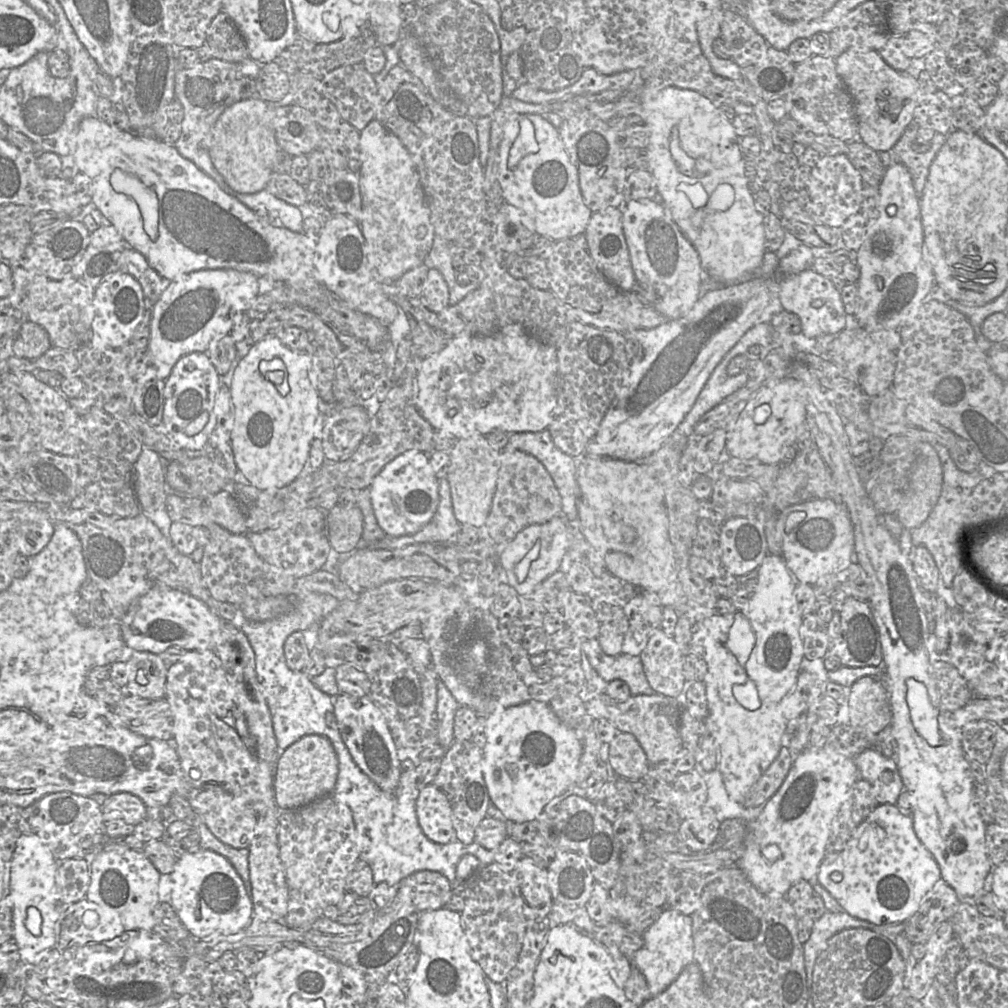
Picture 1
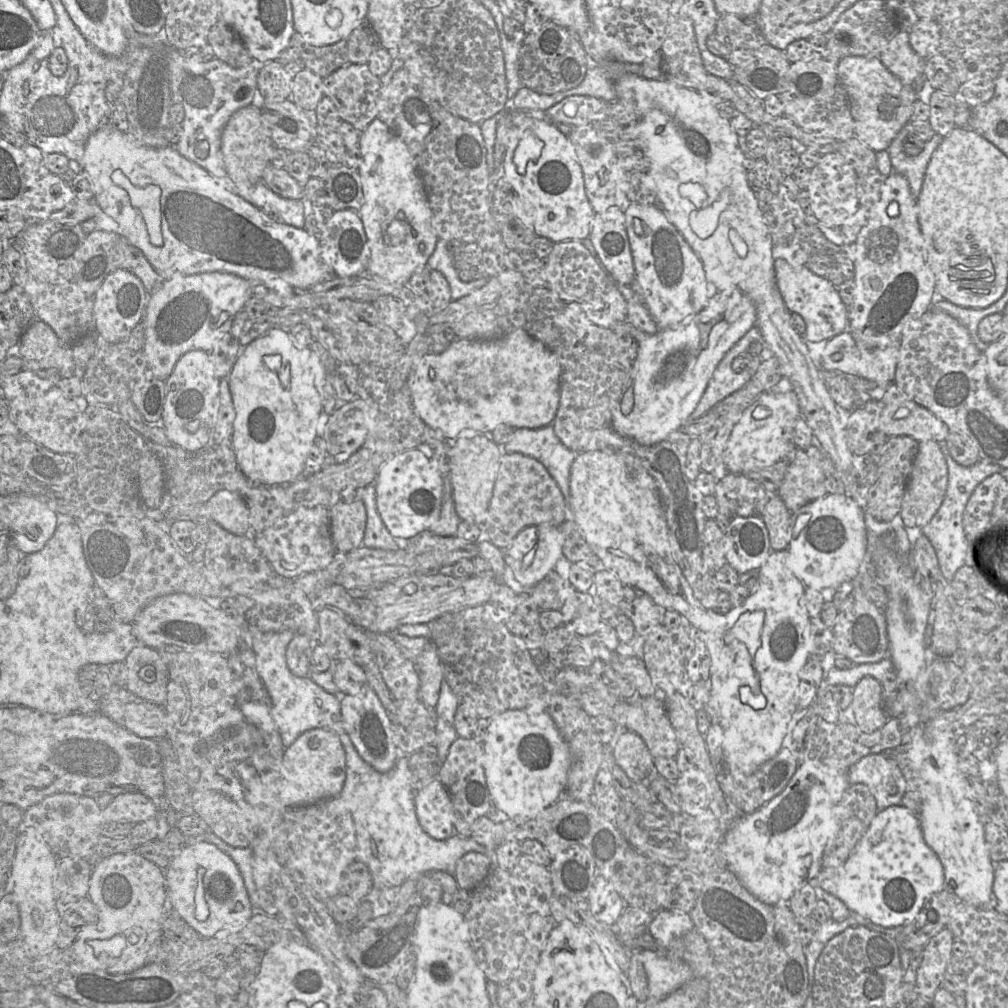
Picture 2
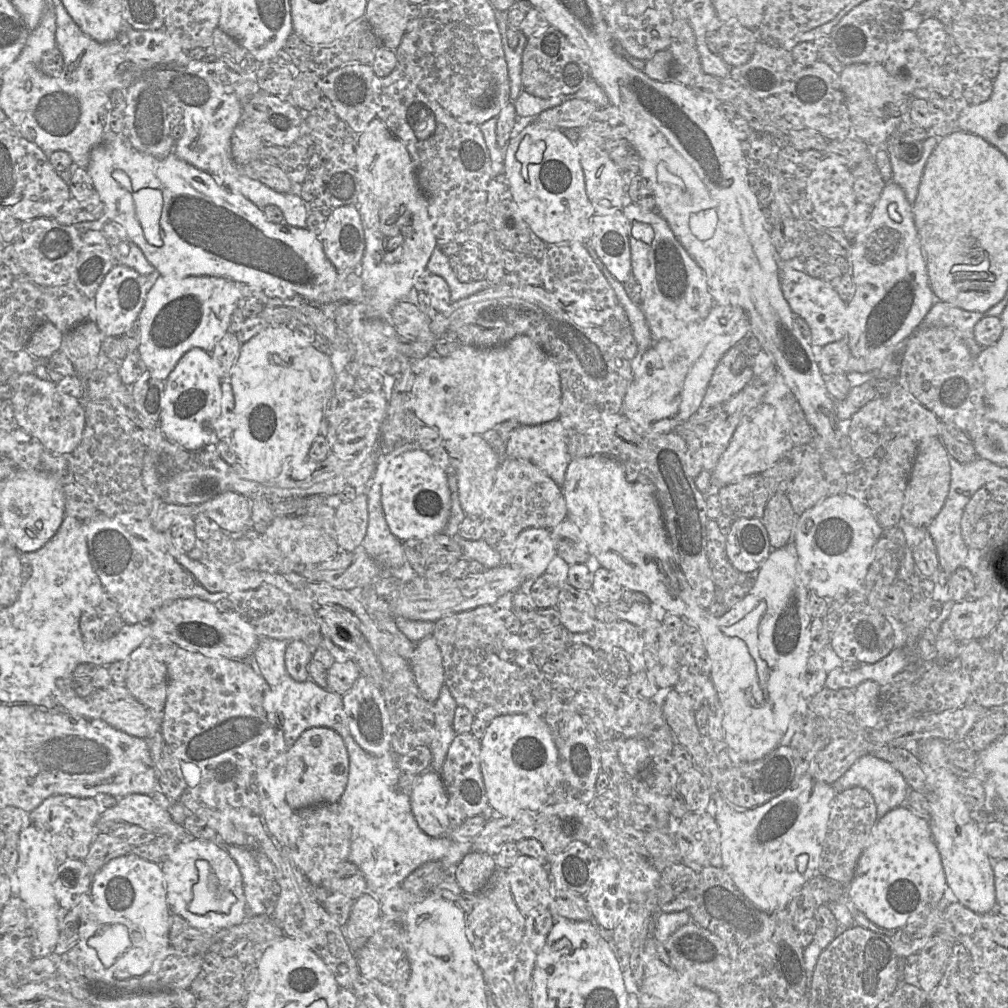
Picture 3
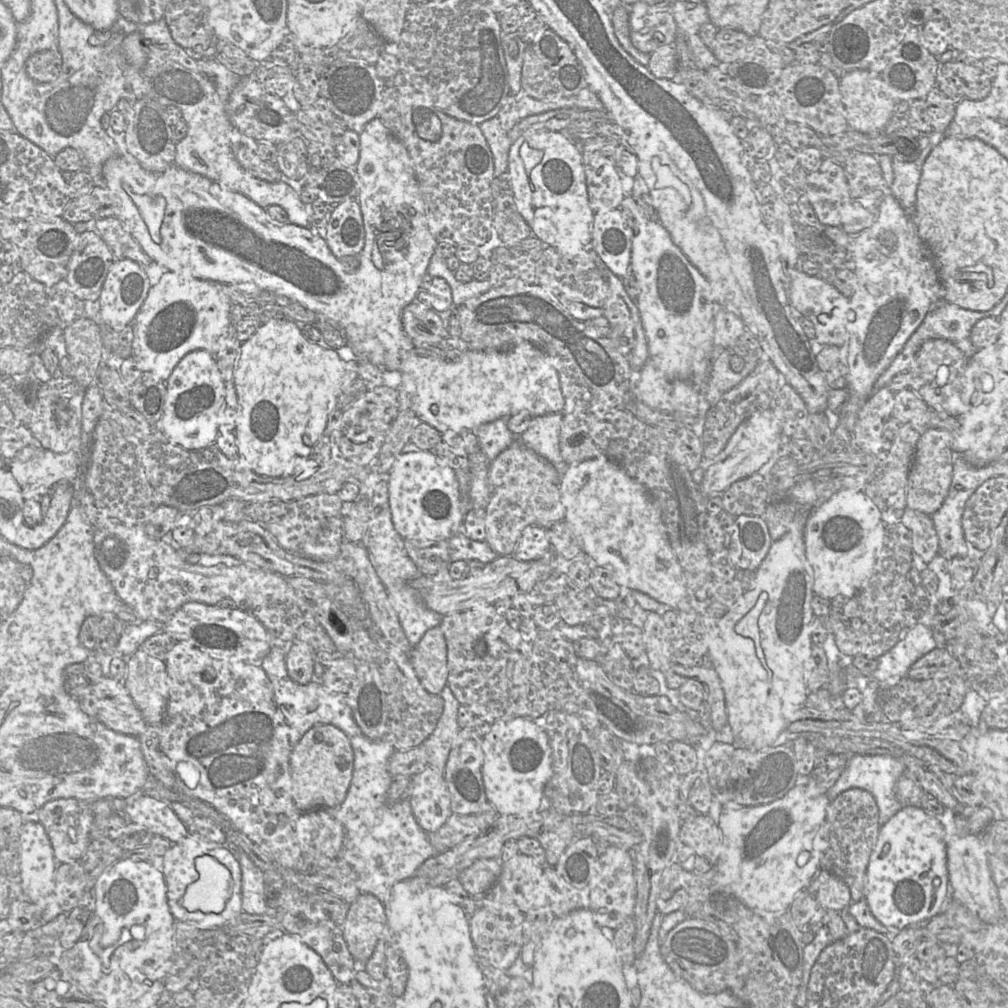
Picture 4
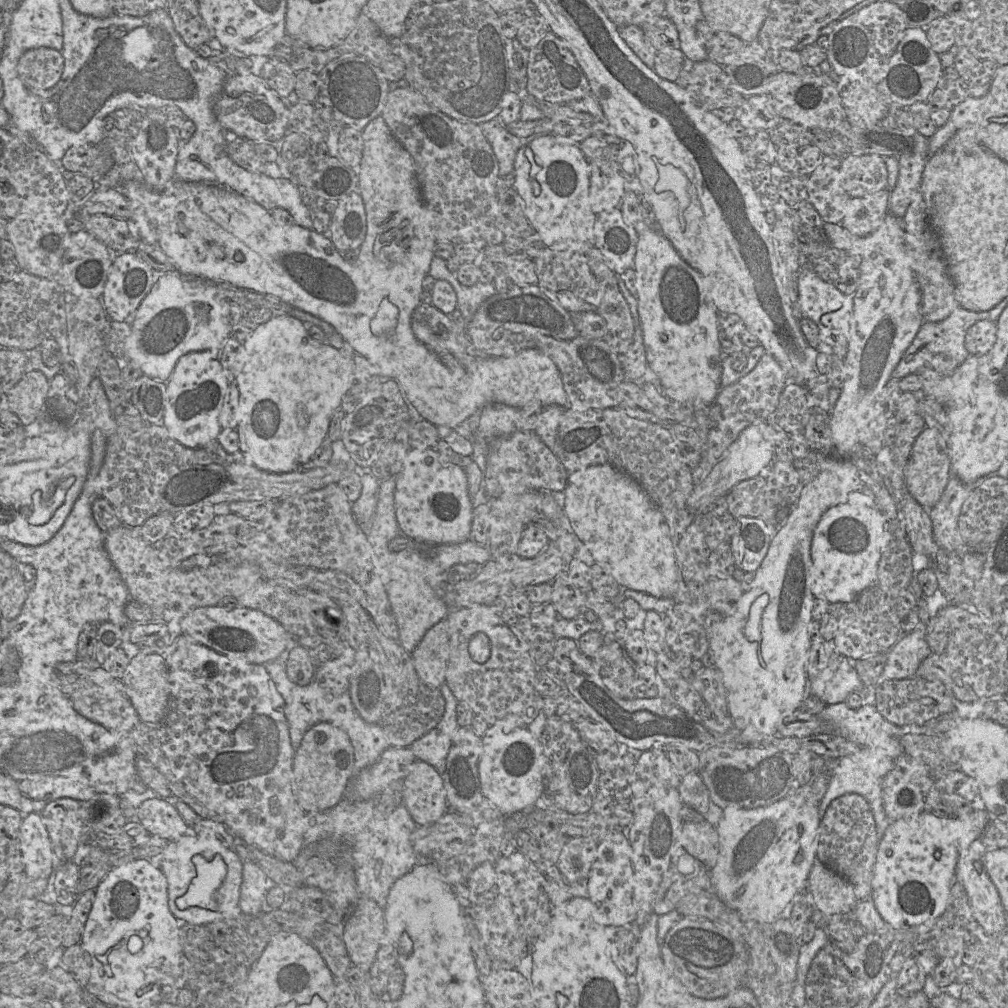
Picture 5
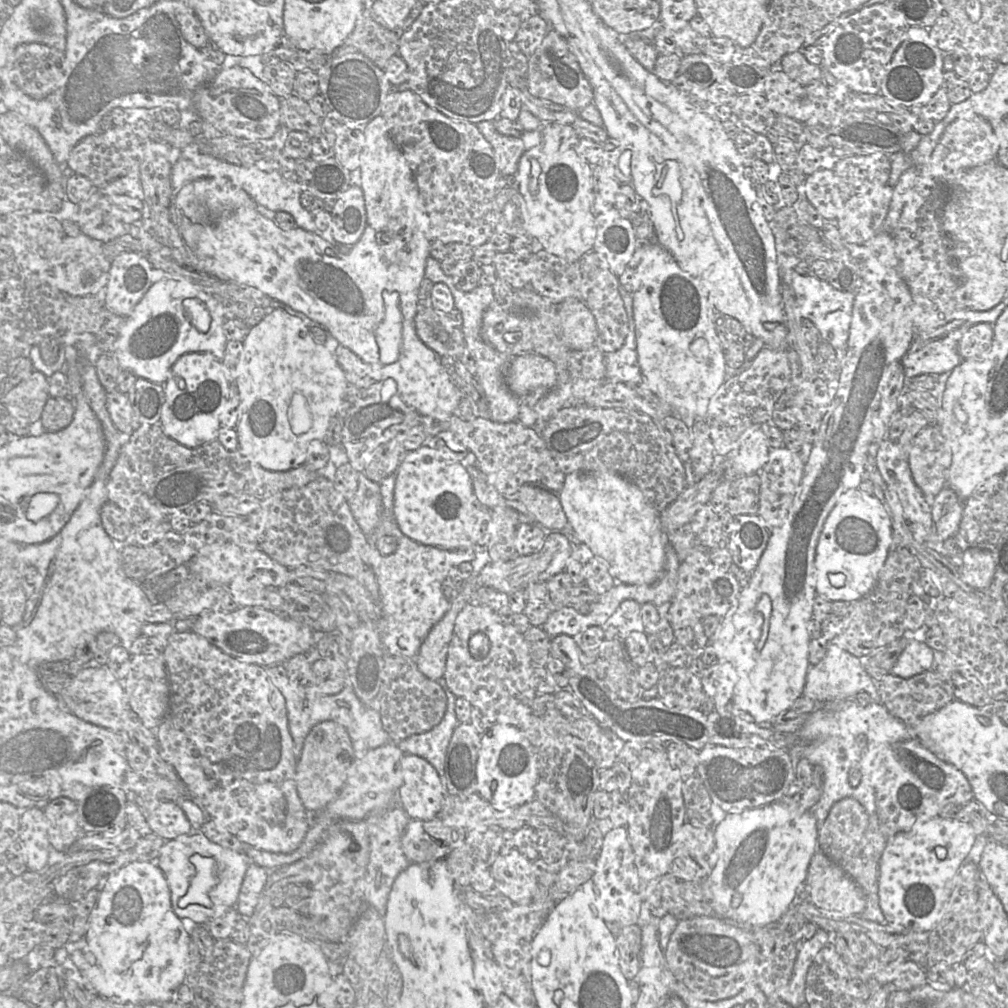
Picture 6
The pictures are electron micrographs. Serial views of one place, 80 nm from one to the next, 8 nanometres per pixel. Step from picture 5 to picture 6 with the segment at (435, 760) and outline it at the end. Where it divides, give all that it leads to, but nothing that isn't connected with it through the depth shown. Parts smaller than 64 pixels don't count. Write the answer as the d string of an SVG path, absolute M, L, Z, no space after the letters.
M444 677L437 680L447 696L447 709L441 722L431 730L400 740L396 745L405 754L417 755L427 760L436 770L445 789L446 751L457 724L455 703L457 697L450 691Z

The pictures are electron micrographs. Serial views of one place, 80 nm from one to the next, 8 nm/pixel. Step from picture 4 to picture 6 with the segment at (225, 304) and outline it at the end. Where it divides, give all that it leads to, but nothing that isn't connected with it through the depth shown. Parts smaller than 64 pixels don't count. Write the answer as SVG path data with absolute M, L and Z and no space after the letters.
M162 279L153 283L132 312L125 317L112 352L120 369L129 370L137 376L156 384L164 384L169 378L176 360L193 352L205 352L223 361L226 336L223 330L225 318L220 301L212 294L199 289L185 280Z

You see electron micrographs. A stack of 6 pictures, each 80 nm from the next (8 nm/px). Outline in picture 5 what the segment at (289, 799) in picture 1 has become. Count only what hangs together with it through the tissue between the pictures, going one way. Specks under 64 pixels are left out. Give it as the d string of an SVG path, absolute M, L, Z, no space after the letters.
M328 722L310 727L293 759L293 792L303 811L329 812L343 800L353 776L354 749L348 734Z

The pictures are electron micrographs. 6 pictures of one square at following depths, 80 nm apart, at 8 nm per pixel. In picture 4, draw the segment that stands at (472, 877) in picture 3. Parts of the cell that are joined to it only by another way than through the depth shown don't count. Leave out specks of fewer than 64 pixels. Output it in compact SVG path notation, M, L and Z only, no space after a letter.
M478 859L461 871L458 880L470 896L483 896L497 882L500 873L498 859Z

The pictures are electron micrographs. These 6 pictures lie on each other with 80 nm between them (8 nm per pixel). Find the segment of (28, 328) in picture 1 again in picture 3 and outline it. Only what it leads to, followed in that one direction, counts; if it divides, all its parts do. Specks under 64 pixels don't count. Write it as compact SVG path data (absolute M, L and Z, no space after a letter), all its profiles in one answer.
M45 321L32 332L25 350L38 360L47 360L61 348L63 336L54 324Z

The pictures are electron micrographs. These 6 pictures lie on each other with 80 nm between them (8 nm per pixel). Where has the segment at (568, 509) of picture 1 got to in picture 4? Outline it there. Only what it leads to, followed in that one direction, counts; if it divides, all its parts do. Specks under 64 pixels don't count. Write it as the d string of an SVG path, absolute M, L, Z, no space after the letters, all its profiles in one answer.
M561 412L534 417L528 429L518 436L522 444L560 470L565 468L559 444L562 420Z

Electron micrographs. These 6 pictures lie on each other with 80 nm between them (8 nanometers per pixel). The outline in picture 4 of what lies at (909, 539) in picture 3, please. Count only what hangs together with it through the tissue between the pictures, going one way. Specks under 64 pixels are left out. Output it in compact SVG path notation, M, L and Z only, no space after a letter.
M906 507L901 523L911 533L913 553L919 555L924 563L930 563L939 553L938 537L931 516Z

